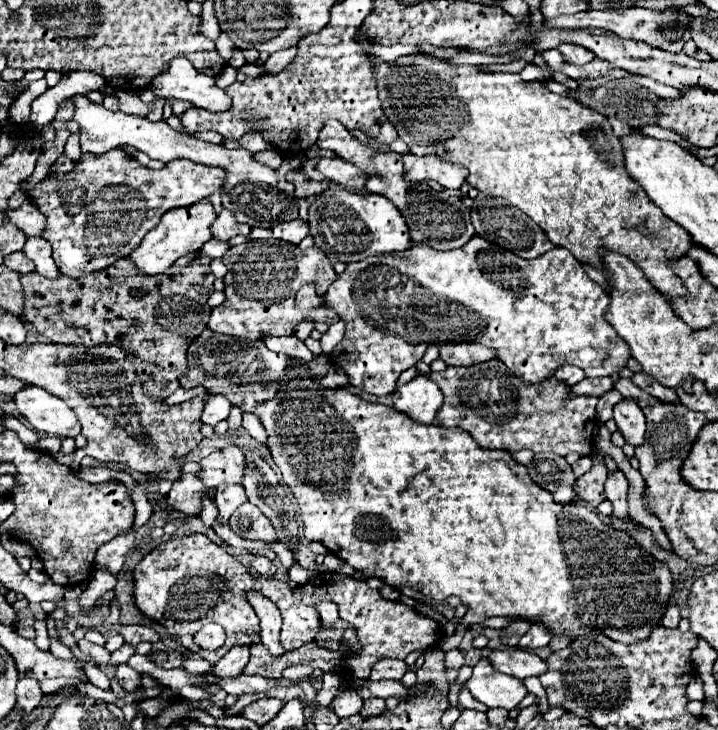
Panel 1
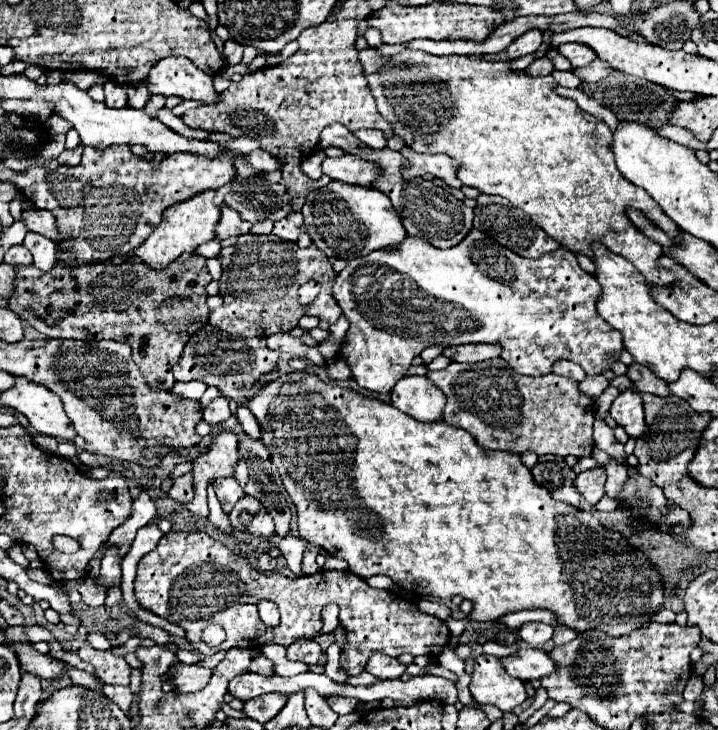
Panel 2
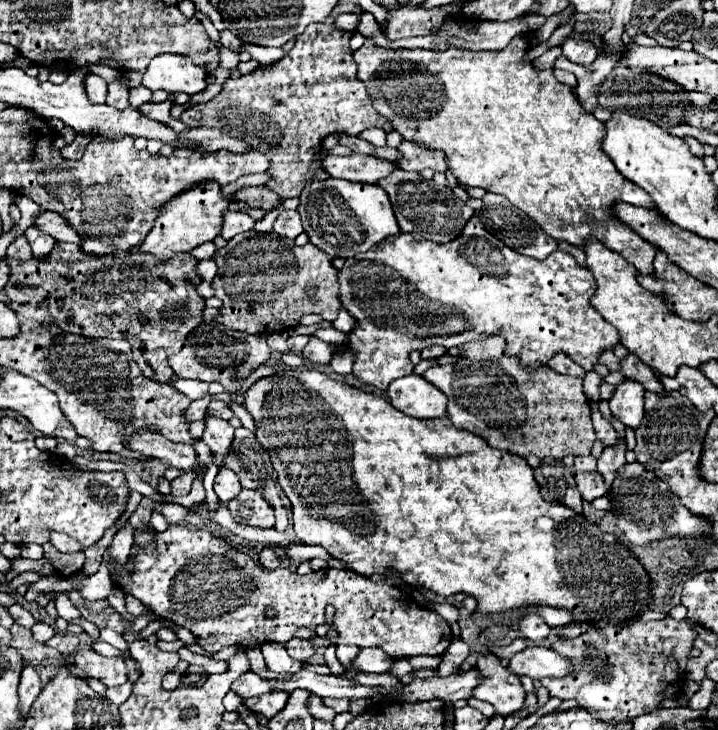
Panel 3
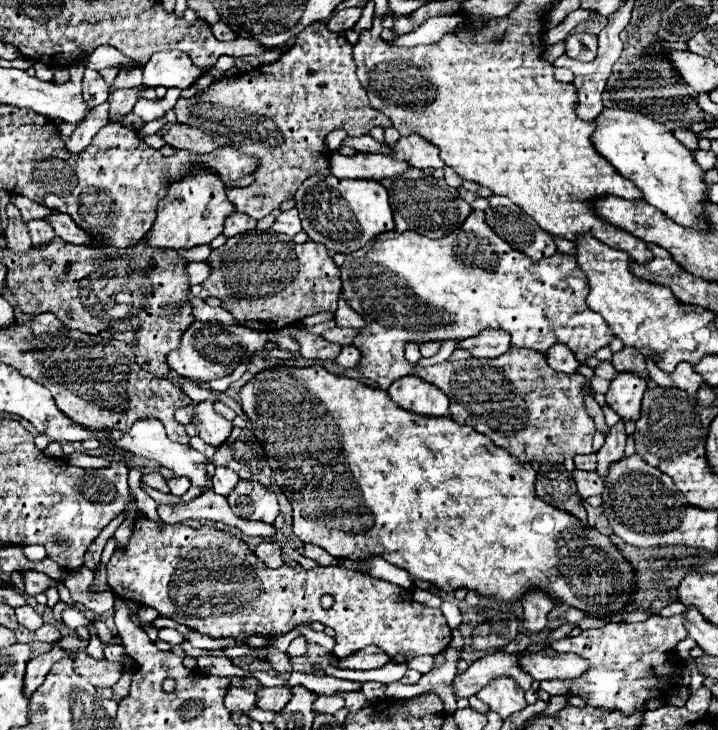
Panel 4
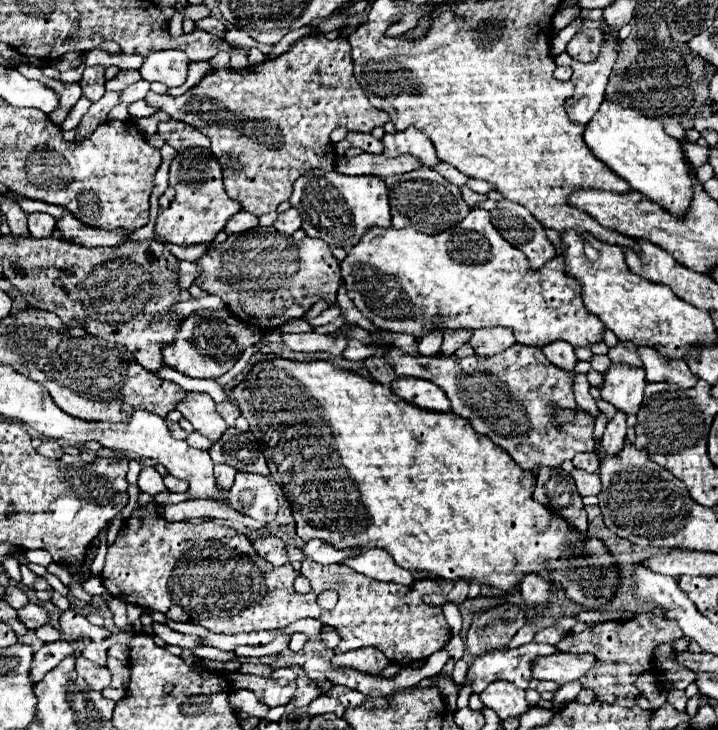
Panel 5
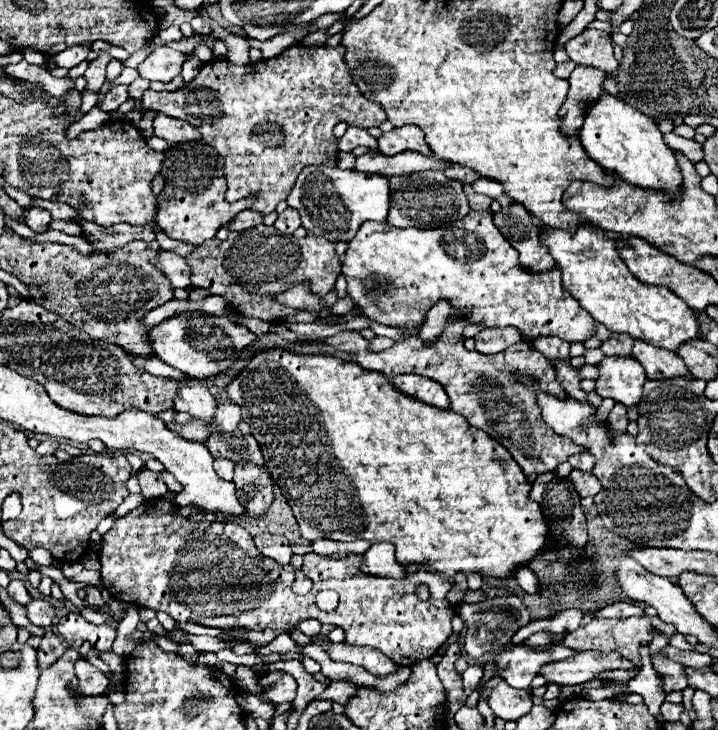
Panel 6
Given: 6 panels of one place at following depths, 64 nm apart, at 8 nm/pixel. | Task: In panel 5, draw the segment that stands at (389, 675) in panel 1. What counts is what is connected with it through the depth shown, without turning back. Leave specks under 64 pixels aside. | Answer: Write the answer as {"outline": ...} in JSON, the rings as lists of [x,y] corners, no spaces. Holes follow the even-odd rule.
{"outline":[[[360,648],[346,654],[336,654],[332,664],[336,668],[354,668],[360,672],[378,672],[388,666],[388,658],[378,648]]]}

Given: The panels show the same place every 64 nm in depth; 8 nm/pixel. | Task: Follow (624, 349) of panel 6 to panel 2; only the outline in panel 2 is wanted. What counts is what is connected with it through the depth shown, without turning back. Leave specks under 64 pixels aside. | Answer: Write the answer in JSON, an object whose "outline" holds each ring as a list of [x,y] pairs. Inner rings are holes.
{"outline":[[[632,364],[628,368],[628,378],[634,382],[634,386],[640,392],[650,392],[650,394],[656,394],[656,396],[670,396],[672,394],[664,380],[660,380],[658,376],[654,376],[652,370],[648,370],[640,364]]]}

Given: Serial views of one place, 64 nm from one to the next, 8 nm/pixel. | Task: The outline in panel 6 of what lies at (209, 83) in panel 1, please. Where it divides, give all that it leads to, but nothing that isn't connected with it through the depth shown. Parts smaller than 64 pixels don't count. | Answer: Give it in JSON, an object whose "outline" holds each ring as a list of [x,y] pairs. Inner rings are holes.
{"outline":[[[158,46],[154,52],[138,66],[138,72],[146,80],[160,80],[170,82],[182,72],[182,64],[186,60],[186,54],[172,50],[168,46]]]}

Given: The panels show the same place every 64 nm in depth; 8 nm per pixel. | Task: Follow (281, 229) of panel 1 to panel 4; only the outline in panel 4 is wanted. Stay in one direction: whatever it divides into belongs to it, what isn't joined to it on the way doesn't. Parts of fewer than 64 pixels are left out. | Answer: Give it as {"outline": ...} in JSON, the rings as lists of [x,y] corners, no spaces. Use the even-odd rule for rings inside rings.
{"outline":[[[292,208],[292,210],[282,212],[282,214],[276,218],[276,222],[272,224],[272,230],[274,230],[274,232],[280,232],[280,234],[286,234],[286,236],[290,236],[290,238],[294,238],[294,236],[302,230],[298,210]]]}

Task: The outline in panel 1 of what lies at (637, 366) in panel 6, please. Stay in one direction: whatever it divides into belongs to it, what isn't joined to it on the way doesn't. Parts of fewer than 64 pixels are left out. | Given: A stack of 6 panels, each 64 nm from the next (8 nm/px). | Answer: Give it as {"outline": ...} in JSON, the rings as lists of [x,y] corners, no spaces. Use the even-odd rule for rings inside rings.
{"outline":[[[622,400],[614,406],[614,422],[618,426],[618,432],[624,436],[626,444],[640,446],[644,444],[646,436],[646,420],[640,410],[640,406],[634,400]]]}

